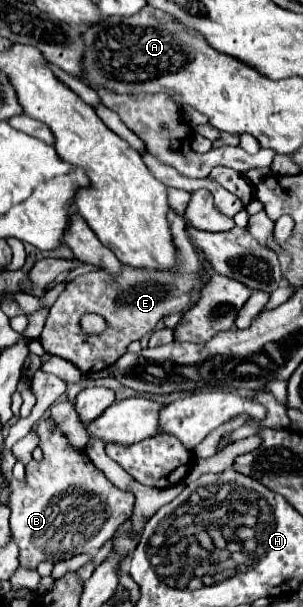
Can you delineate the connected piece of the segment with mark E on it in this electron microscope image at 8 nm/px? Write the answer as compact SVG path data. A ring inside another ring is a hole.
M184 225L172 229L172 241L176 245L176 267L172 271L134 269L130 265L122 265L122 273L118 275L94 271L72 279L48 311L48 319L40 335L42 347L50 355L72 361L82 373L102 371L126 353L128 343L150 333L162 317L180 313L188 307L192 291L202 291L212 281L212 275L208 273L210 269L200 263L192 243L188 243ZM84 313L98 313L106 317L110 327L102 335L84 335L80 329L80 317Z

